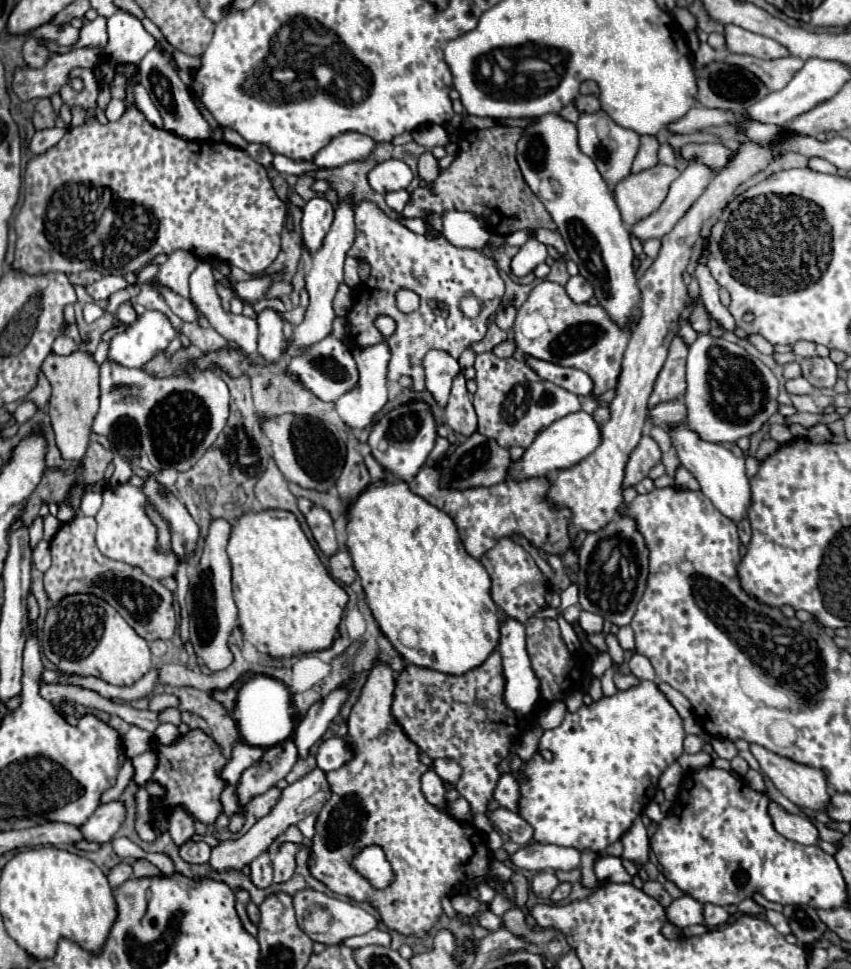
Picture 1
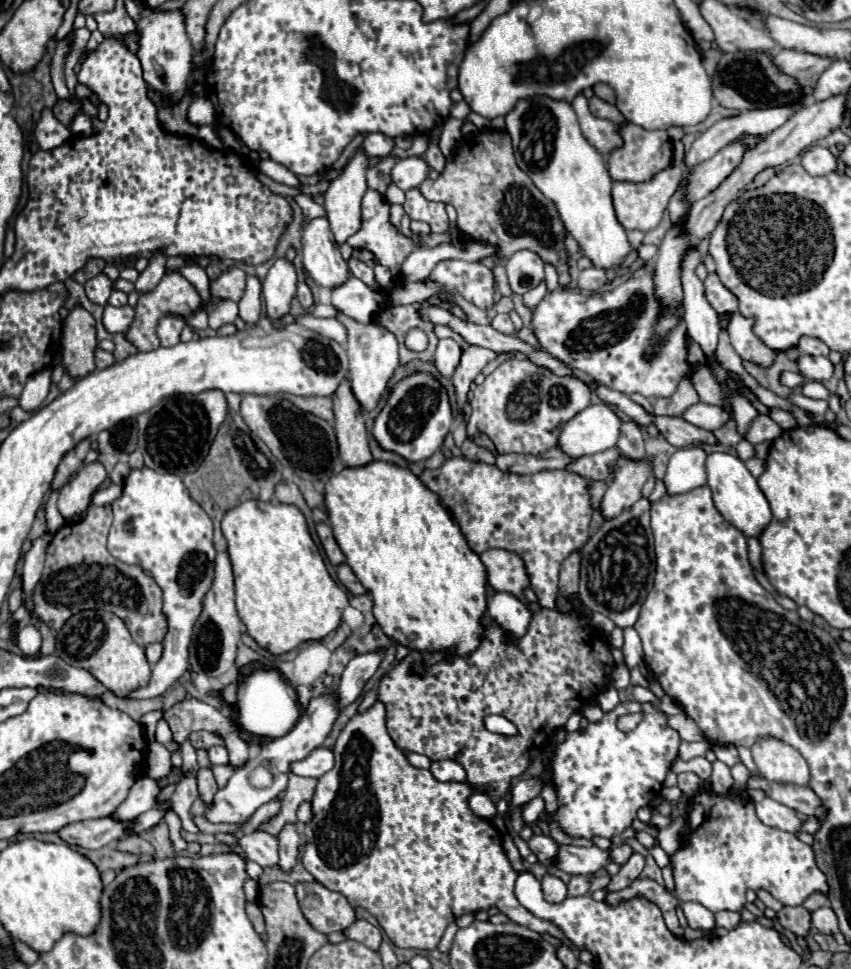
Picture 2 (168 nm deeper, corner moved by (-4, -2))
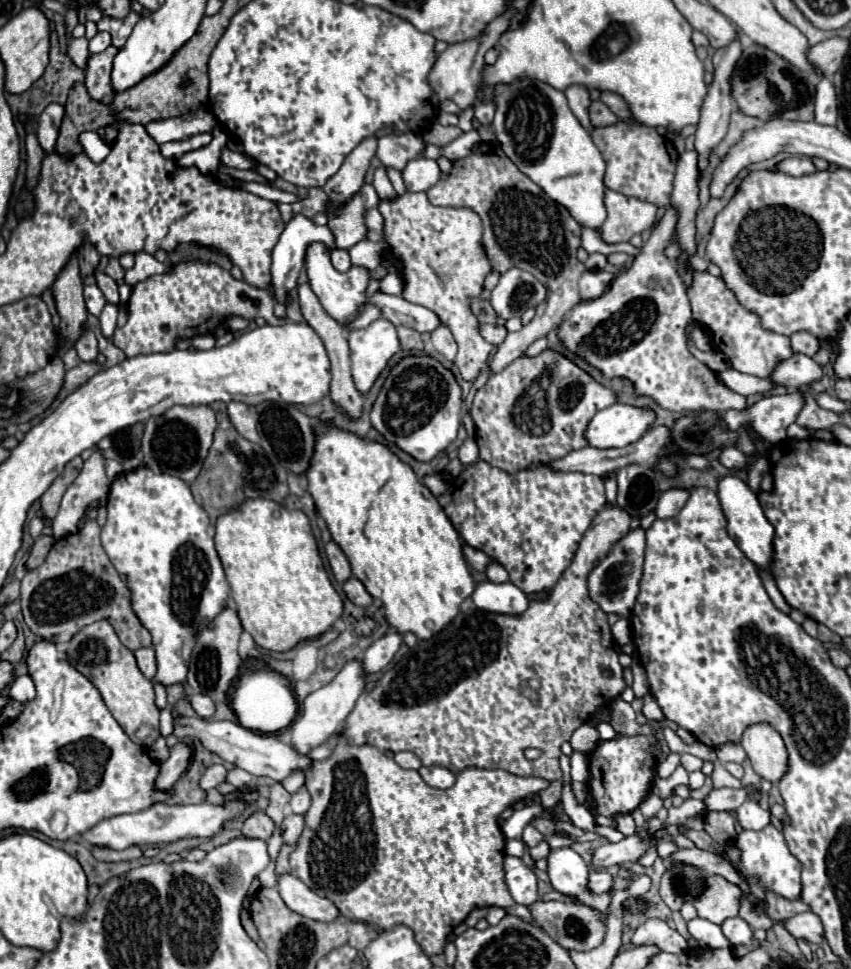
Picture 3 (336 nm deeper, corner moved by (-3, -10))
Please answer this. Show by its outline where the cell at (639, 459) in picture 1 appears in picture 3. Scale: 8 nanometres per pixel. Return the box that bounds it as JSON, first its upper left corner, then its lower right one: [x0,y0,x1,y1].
[343,505,631,781]

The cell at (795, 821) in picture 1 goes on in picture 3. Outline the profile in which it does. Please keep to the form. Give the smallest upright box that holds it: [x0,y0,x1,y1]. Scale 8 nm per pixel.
[737,801,771,831]

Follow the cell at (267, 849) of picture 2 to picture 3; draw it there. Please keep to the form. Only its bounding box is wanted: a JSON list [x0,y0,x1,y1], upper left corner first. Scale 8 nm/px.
[241,813,275,841]

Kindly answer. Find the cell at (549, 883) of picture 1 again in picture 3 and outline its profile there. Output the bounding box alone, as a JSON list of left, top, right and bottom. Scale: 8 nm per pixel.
[531,901,607,951]

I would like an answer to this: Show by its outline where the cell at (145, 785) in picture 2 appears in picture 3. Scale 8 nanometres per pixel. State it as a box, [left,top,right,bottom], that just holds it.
[155,743,191,791]

